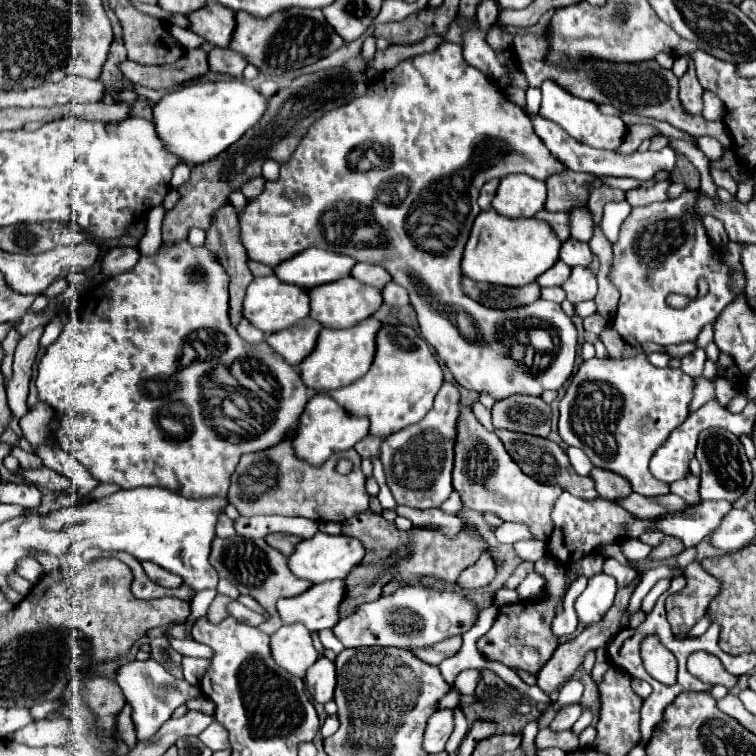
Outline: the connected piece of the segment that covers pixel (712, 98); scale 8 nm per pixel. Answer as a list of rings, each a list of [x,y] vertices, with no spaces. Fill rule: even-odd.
[[[710,91],[704,93],[704,111],[702,117],[708,121],[718,121],[724,119],[724,103]]]

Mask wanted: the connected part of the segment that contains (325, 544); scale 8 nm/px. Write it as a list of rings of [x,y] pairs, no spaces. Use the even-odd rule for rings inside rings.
[[[316,533],[310,539],[302,539],[292,555],[288,557],[288,569],[300,577],[308,579],[310,583],[322,583],[322,581],[332,581],[332,579],[344,579],[352,567],[360,563],[364,557],[364,547],[358,539],[346,537],[346,535],[326,535],[326,533]]]

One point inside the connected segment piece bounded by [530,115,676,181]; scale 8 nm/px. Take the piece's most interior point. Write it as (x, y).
(576, 156)

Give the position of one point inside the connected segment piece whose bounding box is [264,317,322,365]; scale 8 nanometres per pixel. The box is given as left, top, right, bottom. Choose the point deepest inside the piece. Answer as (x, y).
(293, 344)

